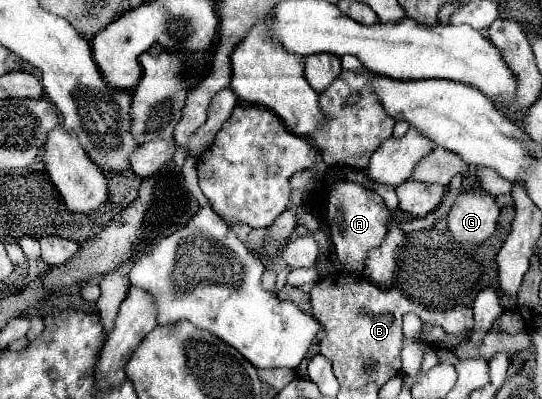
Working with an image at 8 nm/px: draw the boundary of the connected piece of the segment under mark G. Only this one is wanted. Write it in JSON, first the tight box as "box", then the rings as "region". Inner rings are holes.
{"box":[447,191,499,245],"region":[[[461,191],[447,215],[447,227],[453,241],[479,245],[495,233],[499,205],[489,193]]]}

